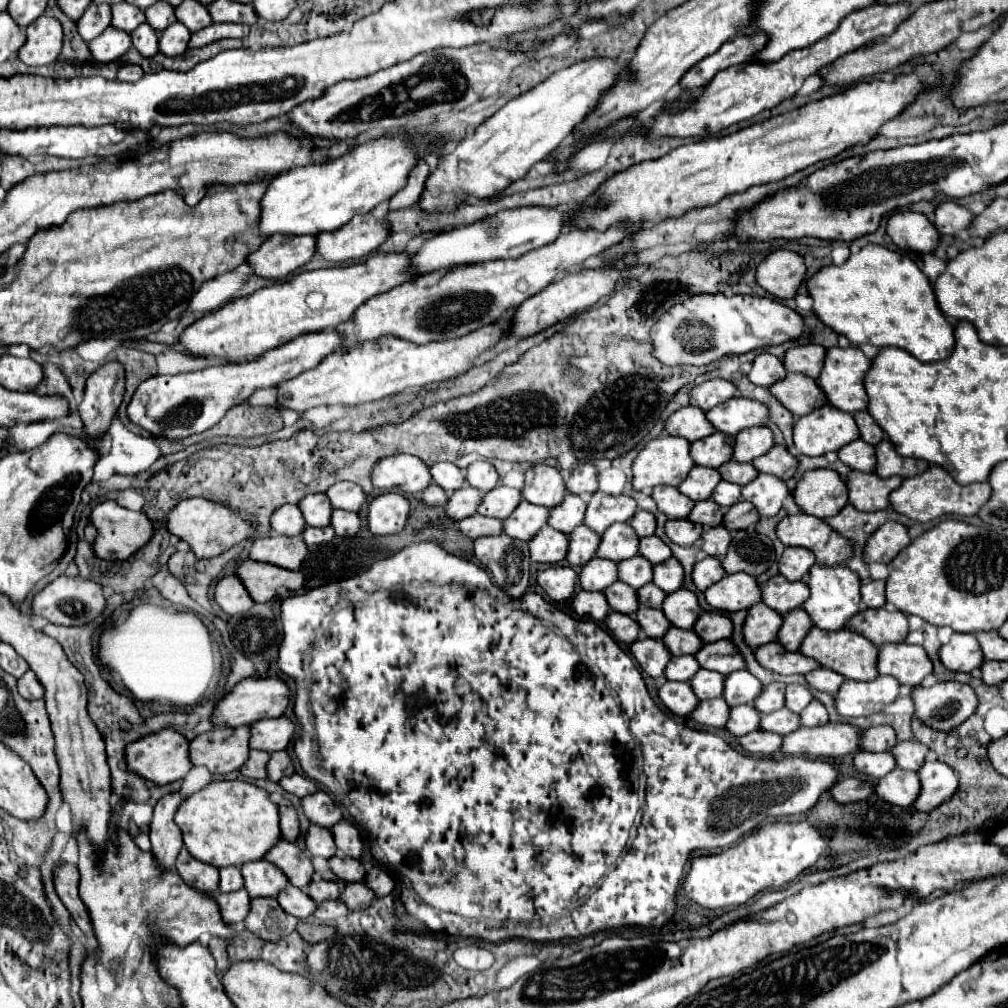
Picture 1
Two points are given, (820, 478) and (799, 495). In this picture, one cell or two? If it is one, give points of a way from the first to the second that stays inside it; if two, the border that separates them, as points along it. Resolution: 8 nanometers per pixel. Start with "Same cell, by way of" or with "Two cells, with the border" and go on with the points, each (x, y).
Same cell, by way of (816, 494)

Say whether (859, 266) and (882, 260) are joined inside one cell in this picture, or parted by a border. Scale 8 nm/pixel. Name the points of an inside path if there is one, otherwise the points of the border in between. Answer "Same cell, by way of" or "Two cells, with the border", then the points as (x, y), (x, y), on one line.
Same cell, by way of (868, 257)

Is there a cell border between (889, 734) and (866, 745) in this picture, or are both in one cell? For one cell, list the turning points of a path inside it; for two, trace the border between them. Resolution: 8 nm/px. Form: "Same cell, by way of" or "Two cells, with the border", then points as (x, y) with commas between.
Same cell, by way of (869, 739)

